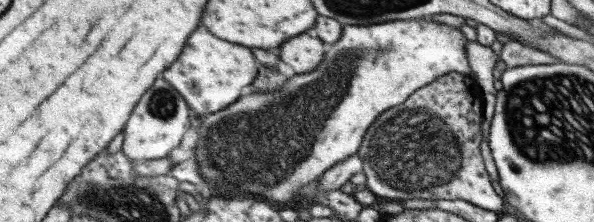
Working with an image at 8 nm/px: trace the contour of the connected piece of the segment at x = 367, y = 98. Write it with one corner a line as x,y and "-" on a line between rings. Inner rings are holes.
428,17
416,20
399,20
375,25
347,25
344,24
342,38
334,44
326,44
326,56
323,63
313,73
296,74
287,80
284,88
268,92
250,92
243,95
235,104
228,106
213,114
201,116
201,124
197,128
198,141
195,149
195,157
199,165
199,172
203,176
211,193
225,195
250,194
265,201
274,201
276,205
290,205
298,197
300,189
318,180
334,165
347,160
360,153
363,147
364,137
367,131
386,110
404,104
405,101
420,88
426,87
432,81
454,72
471,75
470,63
467,61
467,40
459,29
447,27
440,23
434,23

